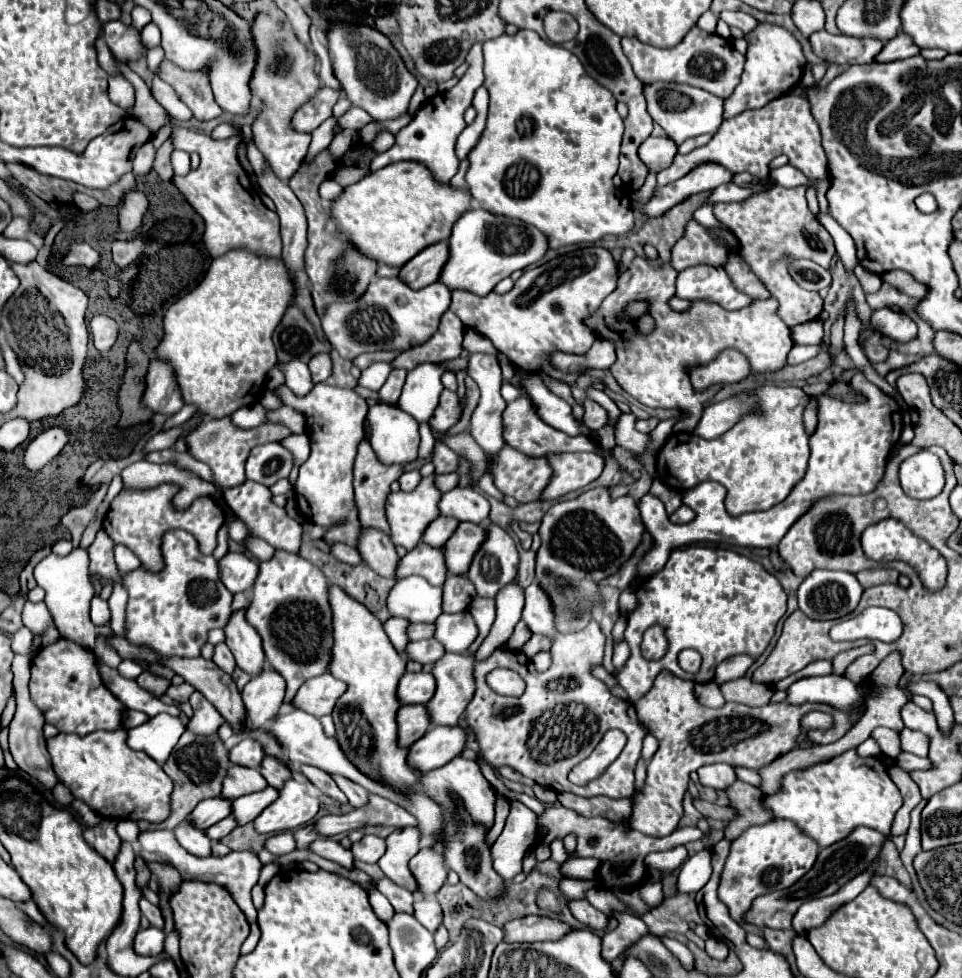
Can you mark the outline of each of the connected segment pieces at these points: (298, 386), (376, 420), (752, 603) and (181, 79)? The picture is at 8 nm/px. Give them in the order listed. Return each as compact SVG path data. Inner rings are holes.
M290 360L290 362L284 362L280 364L280 370L286 378L286 386L296 392L298 396L304 396L306 392L310 392L310 388L314 386L312 380L310 380L310 372L308 372L308 366L300 360Z
M374 404L368 410L372 428L370 444L382 464L408 464L418 458L418 422L408 412L390 404Z
M688 546L688 548L674 550L666 566L660 572L646 578L636 588L636 598L638 598L638 606L636 610L628 614L628 626L624 632L624 638L630 646L630 658L616 672L618 684L626 690L630 702L638 702L652 688L652 682L660 670L670 670L678 678L688 678L692 682L710 682L714 678L716 664L720 664L722 660L730 656L738 656L738 654L748 654L752 658L758 658L766 650L770 638L774 636L778 620L786 612L786 592L782 590L782 584L778 582L778 578L766 572L762 564L756 564L754 560L740 556L734 550L702 548L702 546ZM650 626L662 626L668 638L668 650L662 656L662 660L646 660L640 652L644 632ZM684 648L692 648L702 654L700 672L688 674L678 666L678 654Z
M164 60L158 68L158 76L176 90L196 120L214 120L222 114L222 108L214 102L208 76L204 72L186 72L170 64L170 60Z

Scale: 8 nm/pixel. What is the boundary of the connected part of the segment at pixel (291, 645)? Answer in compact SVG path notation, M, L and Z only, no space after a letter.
M276 550L274 556L266 562L260 562L260 572L252 586L252 602L246 610L246 620L256 628L262 638L262 646L270 666L280 672L286 680L286 704L294 698L294 692L308 680L322 672L326 672L326 664L330 660L330 606L326 602L328 582L322 572L304 560L298 554Z

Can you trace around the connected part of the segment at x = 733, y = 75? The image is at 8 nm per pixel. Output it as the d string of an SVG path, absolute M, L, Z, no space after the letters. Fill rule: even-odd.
M694 26L686 34L686 38L676 48L670 48L670 50L646 46L634 38L622 38L622 48L624 48L624 54L628 56L628 60L632 62L634 74L644 84L652 84L656 80L678 82L678 84L698 86L702 90L728 98L734 92L734 88L738 86L740 74L744 70L744 56L732 46L730 40L724 40L718 34L710 34L698 26Z

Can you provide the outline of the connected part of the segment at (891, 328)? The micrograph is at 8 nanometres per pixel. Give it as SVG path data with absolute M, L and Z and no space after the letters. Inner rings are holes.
M890 308L874 310L866 332L872 332L872 330L880 332L882 336L886 336L888 340L894 340L894 342L910 342L918 334L916 322L910 316L892 312Z

